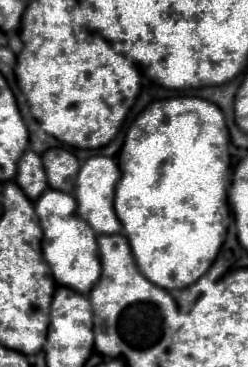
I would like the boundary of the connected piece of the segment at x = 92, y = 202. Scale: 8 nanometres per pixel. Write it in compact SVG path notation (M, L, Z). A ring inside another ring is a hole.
M90 157L80 168L76 189L74 189L74 199L78 203L78 215L82 215L82 219L86 219L86 223L90 223L90 227L94 227L96 233L114 235L122 231L122 225L114 215L115 187L120 176L121 171L113 157Z

